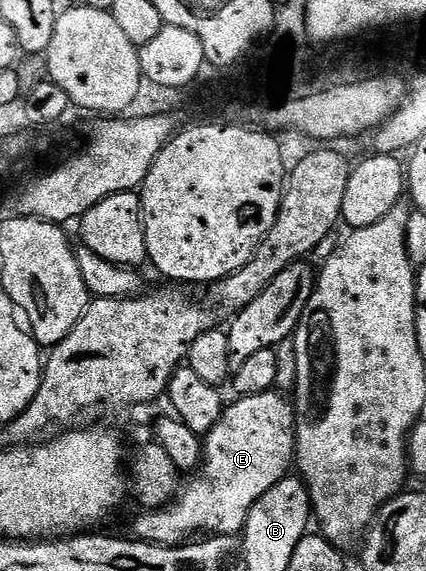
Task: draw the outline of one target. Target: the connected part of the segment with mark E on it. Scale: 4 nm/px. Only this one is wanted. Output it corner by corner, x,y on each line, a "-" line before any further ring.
271,390
255,396
243,396
235,399
235,404
225,405
220,422
211,432
204,437
202,449
202,462
196,471
185,481
184,487
179,491
176,499
153,510
143,511
142,516
134,520
133,535
140,540
147,540
153,544
172,544
175,546
183,543
185,536
197,537
199,534
213,534
214,536
229,536
241,533
246,524
252,506
276,482
280,482
291,471
294,459
294,405
286,400
281,391

